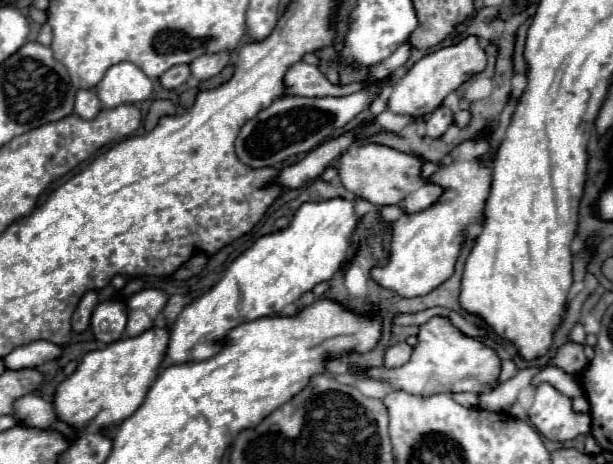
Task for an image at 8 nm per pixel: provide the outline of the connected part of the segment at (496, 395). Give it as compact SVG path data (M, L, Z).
M523 369L519 371L513 379L505 381L503 385L487 391L487 393L481 393L479 395L479 407L481 409L487 409L487 411L497 411L497 413L507 413L509 407L517 401L517 395L521 389L525 389L533 375L537 373L539 369Z

